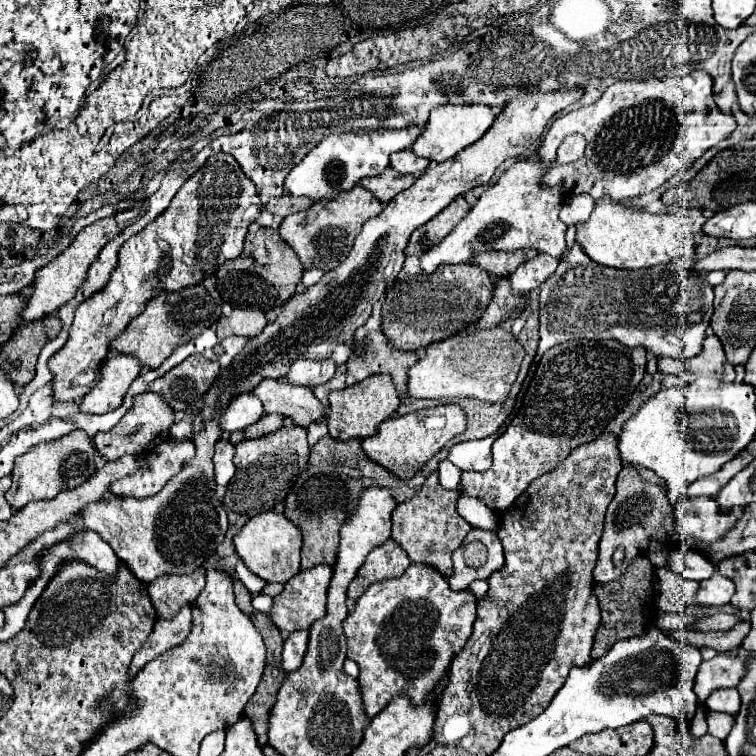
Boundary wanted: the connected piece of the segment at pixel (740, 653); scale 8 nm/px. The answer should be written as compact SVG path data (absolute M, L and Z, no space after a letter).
M741 648L725 653L717 653L713 659L699 665L695 677L695 693L699 703L703 703L715 689L735 687L739 677L743 677L745 651Z

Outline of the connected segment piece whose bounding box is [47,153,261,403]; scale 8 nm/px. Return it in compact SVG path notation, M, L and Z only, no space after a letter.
M231 153L211 155L179 193L175 193L167 209L121 245L117 265L107 285L77 305L65 347L47 363L53 375L53 399L57 403L81 401L101 377L97 368L109 353L109 341L127 327L131 317L139 315L155 293L179 291L201 283L205 277L213 275L223 261L239 257L247 229L259 215L259 193L235 157Z

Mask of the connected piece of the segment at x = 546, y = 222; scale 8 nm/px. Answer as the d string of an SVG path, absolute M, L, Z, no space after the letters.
M519 159L515 161L495 185L481 193L471 211L461 219L461 223L427 255L421 257L421 271L433 273L443 263L465 263L473 253L483 251L515 251L515 249L537 249L559 259L565 247L567 225L559 219L559 209L563 205L563 185L547 187L541 183L547 173L547 163L539 159Z

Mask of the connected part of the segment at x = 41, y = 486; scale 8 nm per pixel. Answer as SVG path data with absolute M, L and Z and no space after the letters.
M75 429L55 441L39 443L15 459L15 467L11 473L13 485L5 493L5 499L11 503L13 509L21 509L29 501L53 499L61 491L75 489L77 485L87 481L91 477L91 473L95 471L95 463L93 463L95 455L97 455L97 451L95 451L93 443L89 441L87 433L81 429Z

